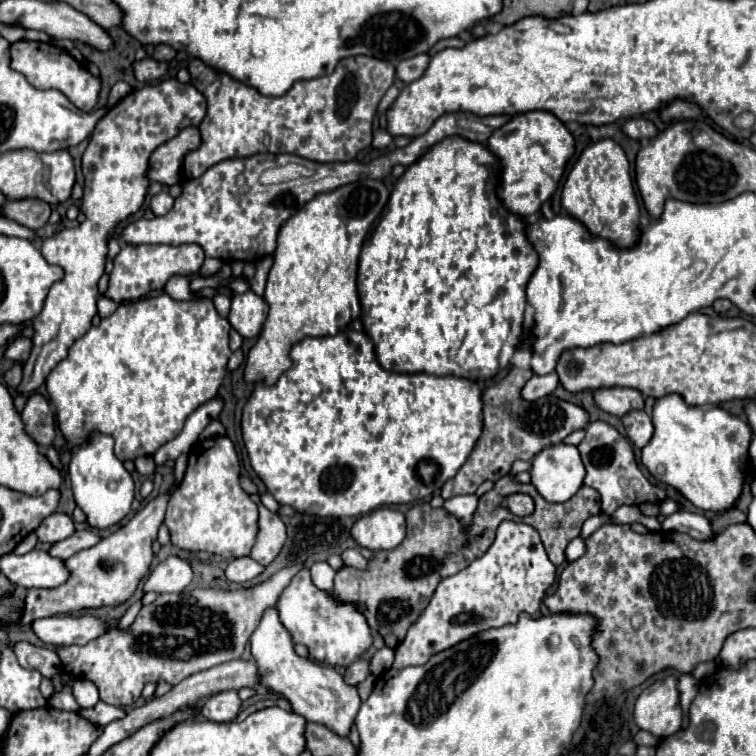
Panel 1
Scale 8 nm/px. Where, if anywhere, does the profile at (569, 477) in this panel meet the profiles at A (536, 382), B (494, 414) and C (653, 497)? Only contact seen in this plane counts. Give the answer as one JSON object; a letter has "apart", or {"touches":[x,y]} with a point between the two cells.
{"A":"apart","B":{"touches":[545,448]},"C":{"touches":[583,464]}}

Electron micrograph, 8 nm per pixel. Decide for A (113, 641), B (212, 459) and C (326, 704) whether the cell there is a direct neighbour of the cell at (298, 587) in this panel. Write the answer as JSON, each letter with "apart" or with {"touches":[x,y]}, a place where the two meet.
{"A":{"touches":[287,585]},"B":"apart","C":{"touches":[283,625]}}

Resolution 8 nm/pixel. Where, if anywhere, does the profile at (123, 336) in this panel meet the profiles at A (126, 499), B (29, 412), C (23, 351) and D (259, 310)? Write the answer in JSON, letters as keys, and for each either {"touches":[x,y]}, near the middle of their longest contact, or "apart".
{"A":{"touches":[106,434]},"B":{"touches":[52,408]},"C":"apart","D":{"touches":[229,323]}}

